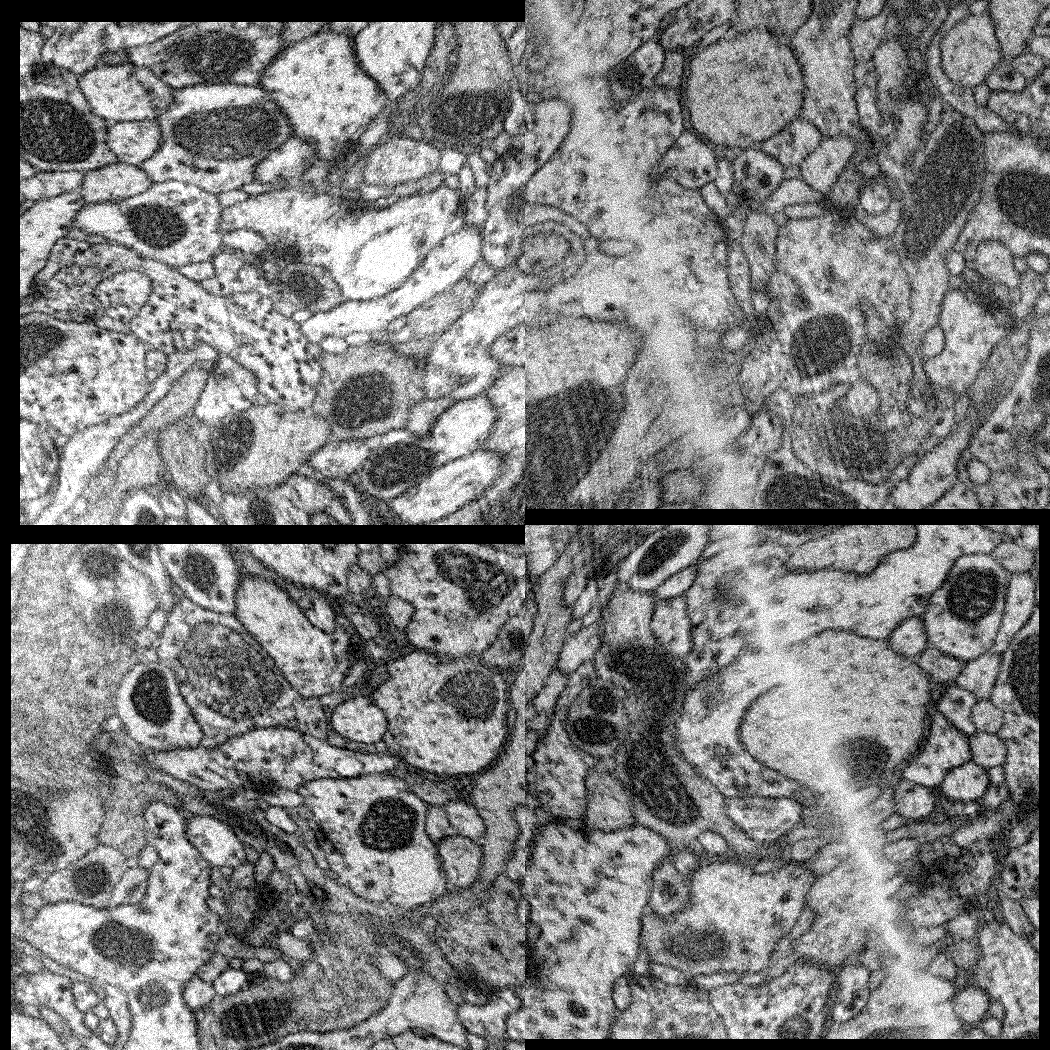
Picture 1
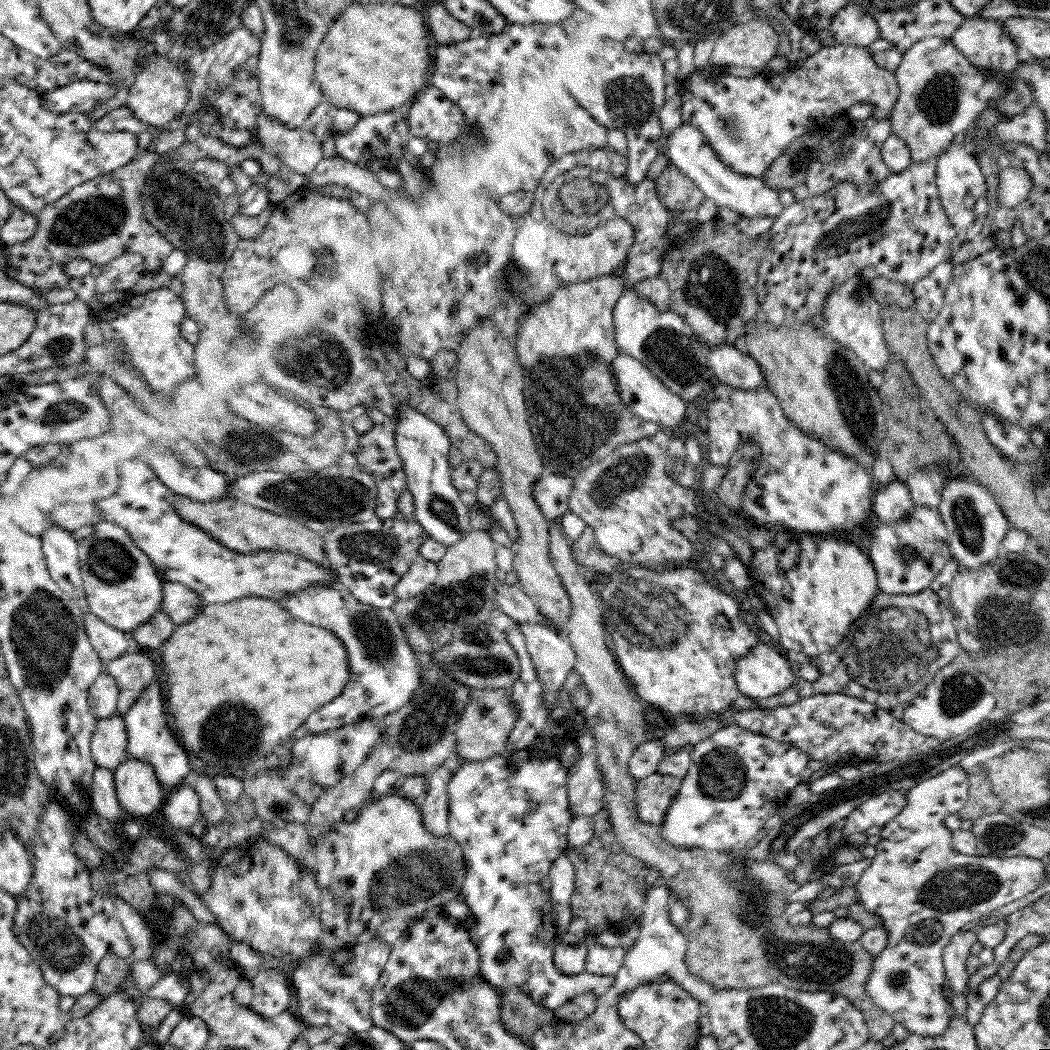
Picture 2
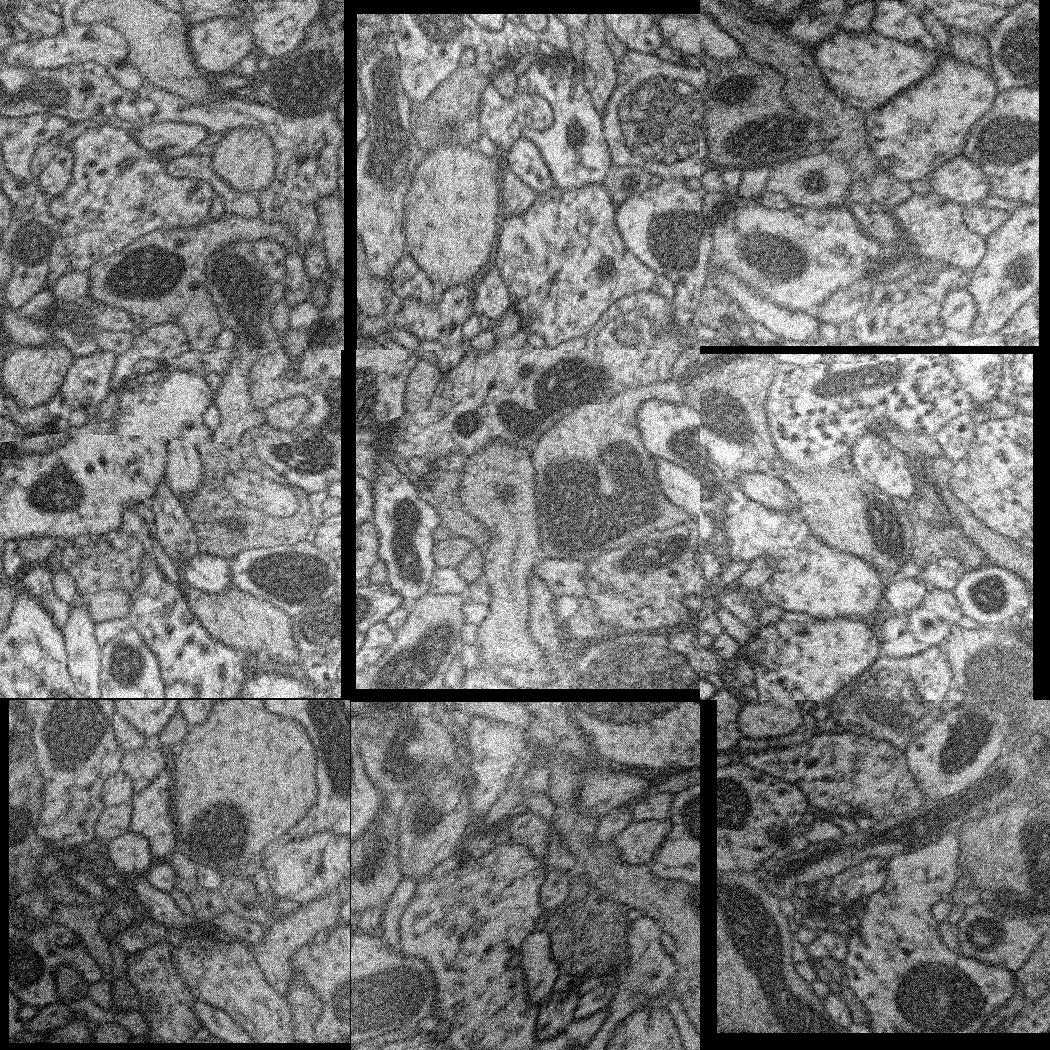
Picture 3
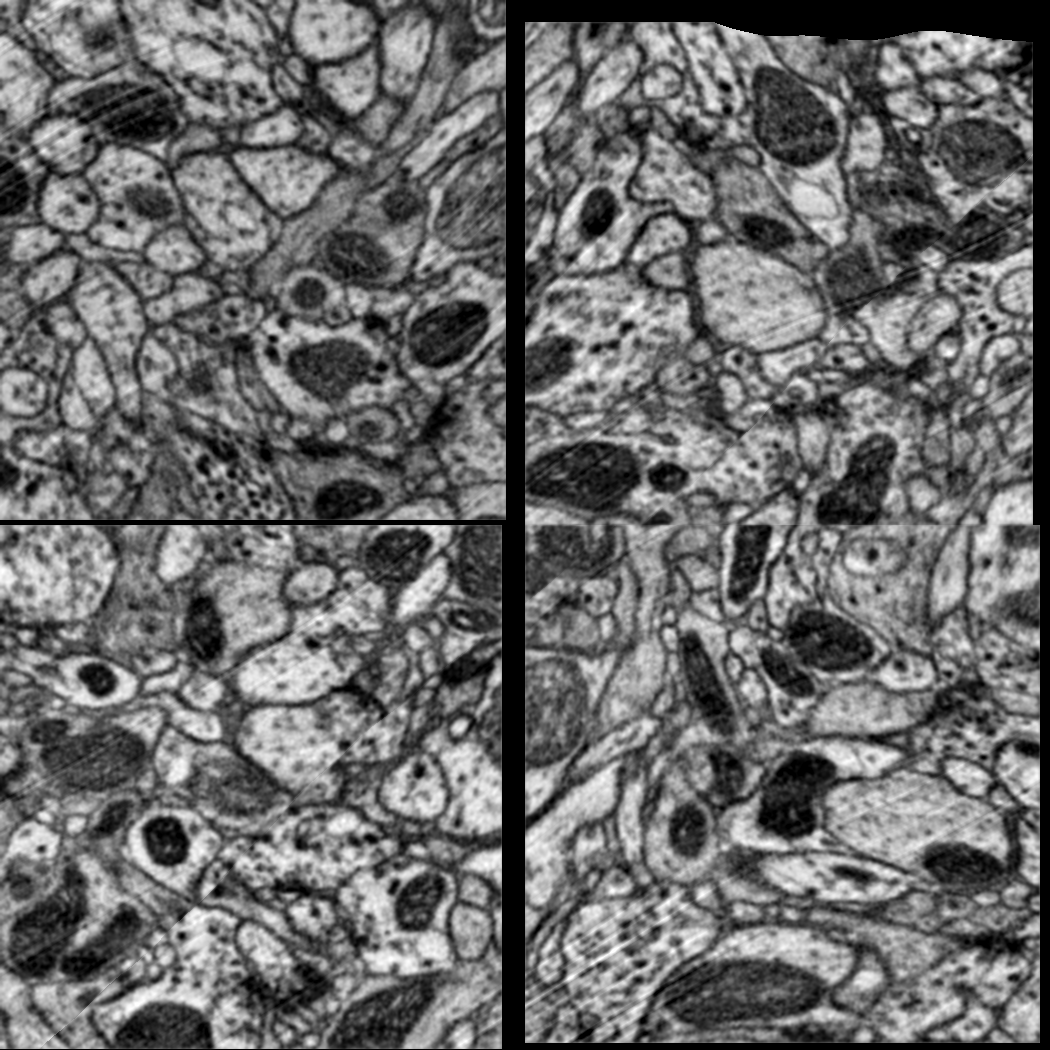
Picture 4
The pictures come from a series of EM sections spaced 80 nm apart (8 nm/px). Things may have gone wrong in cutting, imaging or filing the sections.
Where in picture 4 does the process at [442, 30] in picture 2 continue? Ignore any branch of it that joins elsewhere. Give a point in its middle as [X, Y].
[672, 272]

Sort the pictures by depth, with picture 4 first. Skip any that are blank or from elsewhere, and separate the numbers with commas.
4, 3, 2, 1

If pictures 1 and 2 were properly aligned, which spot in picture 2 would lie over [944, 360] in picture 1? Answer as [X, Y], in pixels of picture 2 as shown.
[178, 345]

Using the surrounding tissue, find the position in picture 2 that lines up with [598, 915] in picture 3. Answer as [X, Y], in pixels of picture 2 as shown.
[615, 871]

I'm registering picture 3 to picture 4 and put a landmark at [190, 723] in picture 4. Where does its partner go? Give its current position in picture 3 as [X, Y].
[922, 637]

